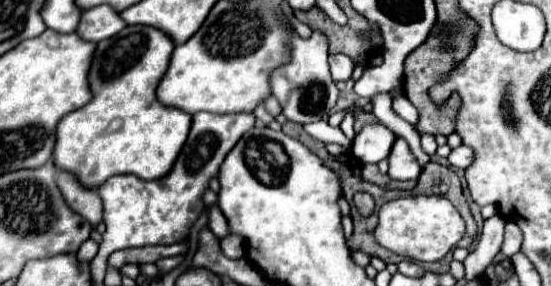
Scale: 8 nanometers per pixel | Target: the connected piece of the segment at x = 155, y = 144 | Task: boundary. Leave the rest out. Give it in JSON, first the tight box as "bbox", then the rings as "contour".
{"bbox":[52,26,192,188],"contour":[[[126,26],[126,28],[124,28],[122,32],[118,32],[116,36],[98,42],[96,52],[94,52],[94,56],[92,56],[90,72],[88,72],[88,84],[90,84],[92,100],[90,100],[86,106],[82,106],[80,110],[74,110],[74,112],[66,114],[66,116],[58,122],[58,126],[56,126],[56,144],[54,144],[52,160],[54,160],[54,166],[56,166],[58,170],[68,170],[68,172],[76,174],[76,178],[78,178],[78,180],[82,182],[82,186],[86,186],[86,188],[96,188],[98,184],[106,182],[110,176],[116,176],[116,174],[134,174],[134,176],[138,176],[138,178],[142,178],[142,180],[158,180],[158,178],[164,178],[164,176],[170,174],[170,170],[172,170],[172,166],[174,166],[174,162],[176,162],[176,158],[178,158],[178,154],[180,154],[180,150],[182,150],[182,146],[184,146],[184,142],[186,142],[186,138],[188,138],[188,130],[190,130],[190,122],[192,122],[192,118],[190,118],[188,114],[184,114],[182,110],[176,110],[176,108],[166,108],[166,106],[162,106],[162,104],[158,102],[158,98],[156,98],[156,86],[158,86],[160,78],[164,76],[164,72],[166,72],[166,68],[168,68],[168,60],[170,60],[172,50],[174,50],[174,42],[172,42],[164,32],[160,32],[160,30],[152,28],[152,26]]]}

